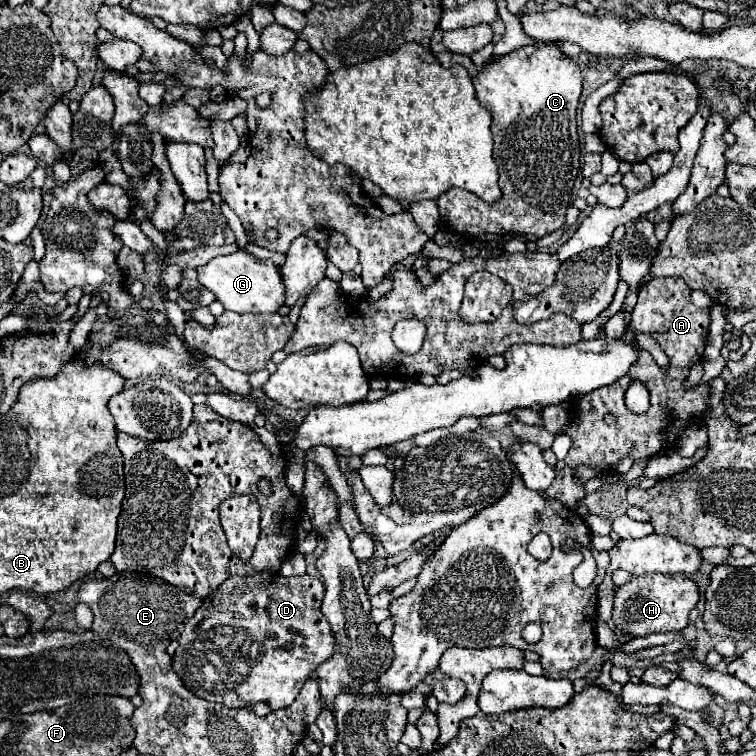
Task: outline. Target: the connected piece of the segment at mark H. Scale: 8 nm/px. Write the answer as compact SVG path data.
M648 574L636 576L620 586L614 596L612 618L618 628L630 636L648 636L654 632L678 632L688 624L688 614L698 604L698 586L684 574Z

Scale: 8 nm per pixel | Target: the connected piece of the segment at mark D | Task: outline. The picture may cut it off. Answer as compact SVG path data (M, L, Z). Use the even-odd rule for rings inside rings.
M256 572L252 576L230 576L212 592L184 626L180 646L174 654L172 668L184 686L214 704L228 708L248 708L258 716L290 706L300 692L304 680L320 662L332 656L334 636L328 620L320 612L324 584L320 578L304 574L298 578L282 578L272 572Z

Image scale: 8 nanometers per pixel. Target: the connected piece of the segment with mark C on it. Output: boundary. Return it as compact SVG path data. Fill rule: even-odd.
M536 44L514 50L504 58L486 62L484 68L474 76L476 98L492 114L492 134L494 134L494 158L498 158L500 168L500 190L502 198L488 204L478 200L472 192L450 188L438 198L438 210L442 224L456 234L466 238L480 238L484 234L530 234L546 236L556 232L566 222L566 210L572 204L572 188L580 168L580 142L576 134L576 108L582 92L582 74L576 62L564 56L554 44Z

